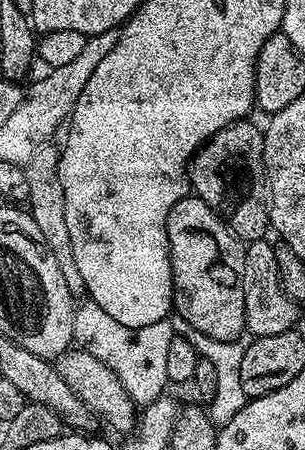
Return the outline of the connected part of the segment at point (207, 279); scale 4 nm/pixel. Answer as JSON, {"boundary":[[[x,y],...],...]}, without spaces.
{"boundary":[[[189,193],[179,199],[168,211],[168,252],[172,262],[172,298],[175,314],[180,314],[191,330],[218,337],[218,341],[240,339],[246,328],[246,273],[245,244],[236,238],[227,223],[220,218],[215,207]]]}

